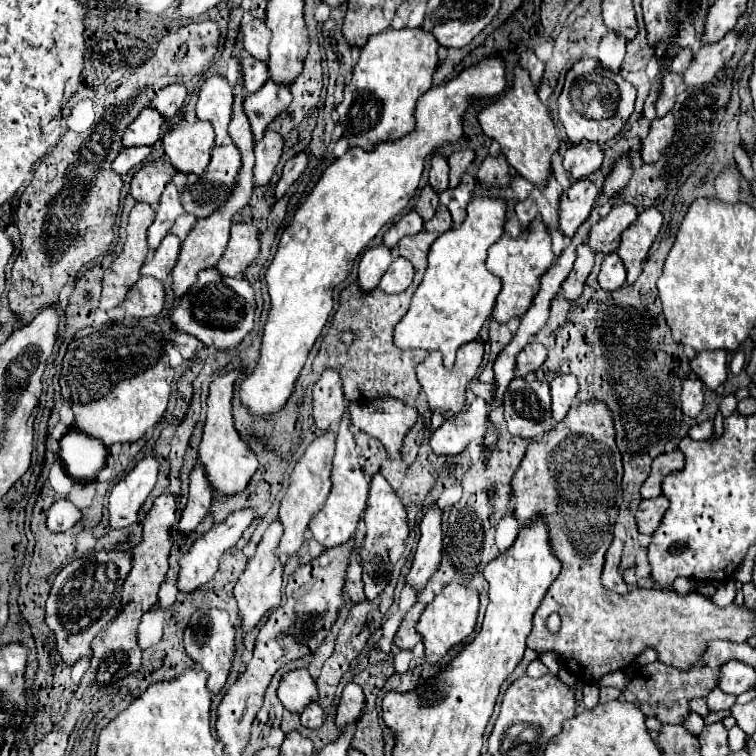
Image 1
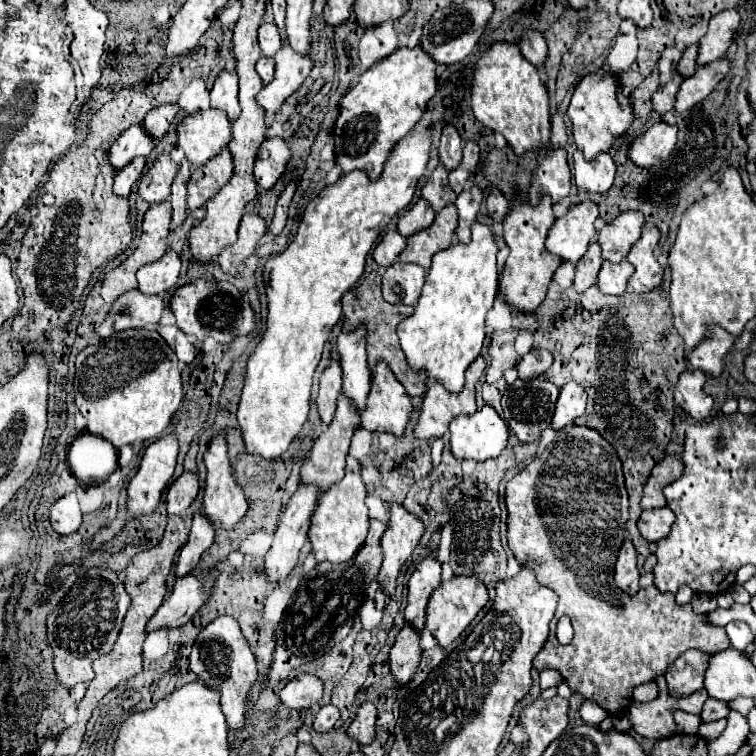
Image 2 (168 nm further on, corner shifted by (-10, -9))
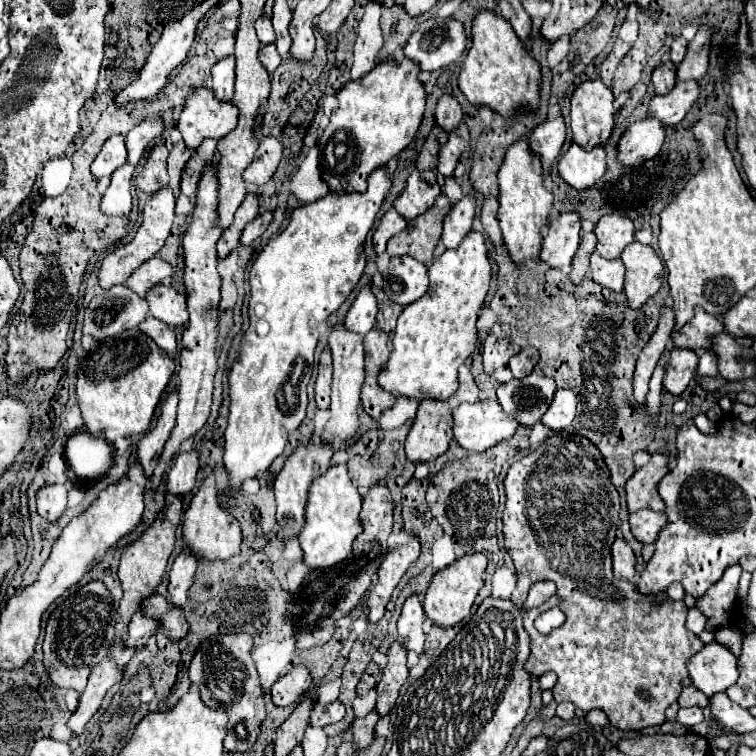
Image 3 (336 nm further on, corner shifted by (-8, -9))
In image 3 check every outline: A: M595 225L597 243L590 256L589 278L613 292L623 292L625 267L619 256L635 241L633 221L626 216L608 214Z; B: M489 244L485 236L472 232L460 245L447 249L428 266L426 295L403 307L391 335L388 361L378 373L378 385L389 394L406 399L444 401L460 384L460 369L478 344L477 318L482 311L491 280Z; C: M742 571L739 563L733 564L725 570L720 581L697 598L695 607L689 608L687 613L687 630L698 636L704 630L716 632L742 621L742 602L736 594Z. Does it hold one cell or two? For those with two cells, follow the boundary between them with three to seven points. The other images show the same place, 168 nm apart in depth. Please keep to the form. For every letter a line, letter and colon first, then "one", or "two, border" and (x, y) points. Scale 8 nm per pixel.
A: two, border (595, 250), (606, 258), (619, 257)
B: one
C: two, border (694, 607), (705, 617), (705, 629)

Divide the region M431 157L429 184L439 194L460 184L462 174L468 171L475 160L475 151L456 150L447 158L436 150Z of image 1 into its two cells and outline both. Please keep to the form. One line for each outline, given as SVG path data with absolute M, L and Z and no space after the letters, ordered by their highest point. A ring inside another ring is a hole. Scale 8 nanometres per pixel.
M470 149L456 150L448 157L449 188L454 188L460 184L462 174L468 171L473 160L475 160L475 151Z
M439 150L431 155L429 184L437 194L449 188L449 164L448 158Z

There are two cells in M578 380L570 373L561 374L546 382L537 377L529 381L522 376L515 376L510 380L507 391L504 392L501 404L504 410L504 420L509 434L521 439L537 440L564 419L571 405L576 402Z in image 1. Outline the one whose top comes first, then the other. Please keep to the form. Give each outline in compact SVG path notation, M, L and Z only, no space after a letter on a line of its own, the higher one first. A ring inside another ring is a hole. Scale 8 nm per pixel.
M570 373L561 374L549 382L551 391L552 420L558 423L564 419L571 405L576 402L578 380Z
M515 376L510 380L507 391L504 392L501 404L504 410L504 420L509 434L521 439L537 440L554 427L552 420L551 391L549 382L537 377L529 381L522 376Z

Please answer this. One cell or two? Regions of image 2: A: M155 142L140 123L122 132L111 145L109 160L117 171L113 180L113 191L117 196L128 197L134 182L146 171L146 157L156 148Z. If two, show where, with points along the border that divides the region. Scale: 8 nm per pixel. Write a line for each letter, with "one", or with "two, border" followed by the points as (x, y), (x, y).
A: two, border (145, 157), (137, 155), (123, 167), (116, 170)

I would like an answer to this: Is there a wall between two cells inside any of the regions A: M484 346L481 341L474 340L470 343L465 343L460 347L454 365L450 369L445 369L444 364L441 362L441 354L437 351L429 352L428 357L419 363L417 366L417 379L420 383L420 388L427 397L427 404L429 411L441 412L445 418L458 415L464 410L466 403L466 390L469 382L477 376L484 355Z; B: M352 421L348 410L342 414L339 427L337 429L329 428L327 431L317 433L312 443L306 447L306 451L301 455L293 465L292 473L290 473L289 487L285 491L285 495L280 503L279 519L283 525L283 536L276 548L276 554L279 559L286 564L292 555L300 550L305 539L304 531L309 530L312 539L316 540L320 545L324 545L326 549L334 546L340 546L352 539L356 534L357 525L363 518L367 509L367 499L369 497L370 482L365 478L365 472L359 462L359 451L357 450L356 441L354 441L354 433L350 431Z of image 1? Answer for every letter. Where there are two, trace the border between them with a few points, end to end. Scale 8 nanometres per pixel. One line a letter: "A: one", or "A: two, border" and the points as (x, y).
A: one
B: two, border (336, 429), (328, 494), (323, 504), (309, 521), (307, 528)

